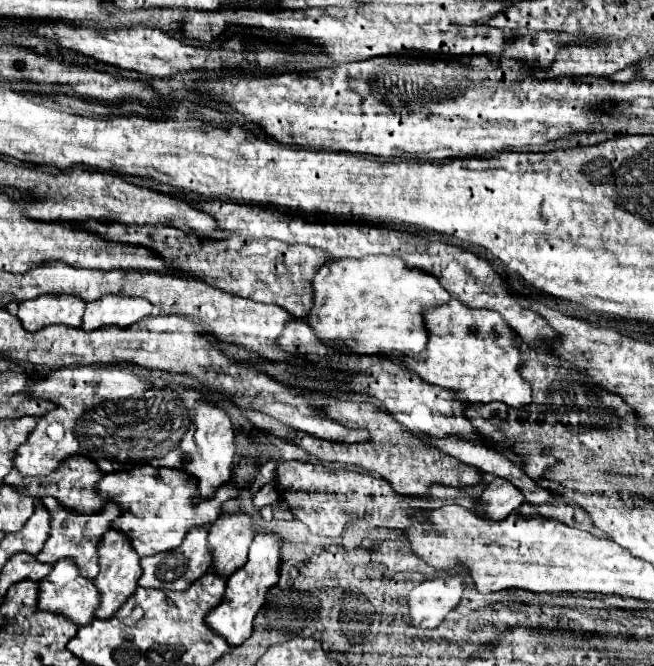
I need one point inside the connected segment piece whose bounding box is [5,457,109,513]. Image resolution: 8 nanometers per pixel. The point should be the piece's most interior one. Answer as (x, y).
(74, 482)

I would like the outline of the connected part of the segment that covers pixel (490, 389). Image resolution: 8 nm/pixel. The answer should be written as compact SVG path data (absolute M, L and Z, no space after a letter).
M451 299L447 305L427 309L423 317L427 321L431 341L423 353L403 353L405 367L409 371L417 373L431 385L457 391L459 399L467 403L501 401L511 407L525 407L531 403L531 383L519 373L519 337L497 311L471 309Z

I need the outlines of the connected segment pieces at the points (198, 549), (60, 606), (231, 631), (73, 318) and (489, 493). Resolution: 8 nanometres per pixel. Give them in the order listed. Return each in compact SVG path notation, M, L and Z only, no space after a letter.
M203 527L191 529L191 533L187 533L183 545L179 545L177 549L167 551L167 553L157 553L157 555L141 559L143 577L139 579L139 585L141 587L153 587L153 589L183 591L193 581L197 581L199 577L203 577L211 569L211 565L213 565L213 553L211 553L211 549L207 545L207 531Z
M73 559L57 561L55 569L41 581L41 609L47 609L51 613L63 613L67 619L75 621L77 625L87 625L95 617L95 611L99 609L101 595L95 587L95 583L79 573L79 567Z
M277 533L255 535L255 539L251 543L251 549L249 549L247 565L243 565L243 569L235 571L229 577L225 599L219 603L219 607L215 607L207 615L207 623L211 625L211 629L215 629L221 637L225 637L231 647L241 645L245 639L249 639L251 629L253 629L253 619L255 619L257 611L263 607L267 591L273 585L277 585L277 581L279 581L279 565L281 565L279 555L281 555L283 545L285 545L285 541Z
M41 295L21 301L17 317L27 331L39 331L47 325L79 327L85 313L85 301L75 295Z
M493 477L487 483L487 489L479 497L479 507L475 509L485 519L505 519L513 509L525 501L523 491L503 477Z

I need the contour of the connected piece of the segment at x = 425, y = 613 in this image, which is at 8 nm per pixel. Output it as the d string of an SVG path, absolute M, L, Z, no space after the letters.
M463 575L425 579L409 593L411 621L417 627L433 629L443 623L447 613L461 601L465 591Z

